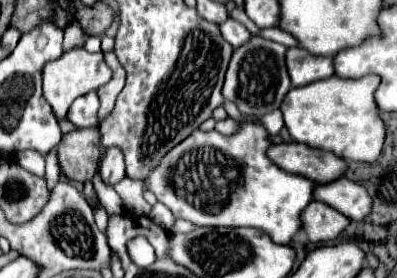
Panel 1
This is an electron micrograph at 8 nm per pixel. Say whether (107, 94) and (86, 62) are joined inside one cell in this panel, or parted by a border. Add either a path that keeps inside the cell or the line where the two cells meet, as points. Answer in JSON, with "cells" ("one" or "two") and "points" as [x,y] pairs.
{"cells":"two","points":[[96,91],[101,86],[107,84],[112,78],[112,70],[105,62],[104,53]]}

